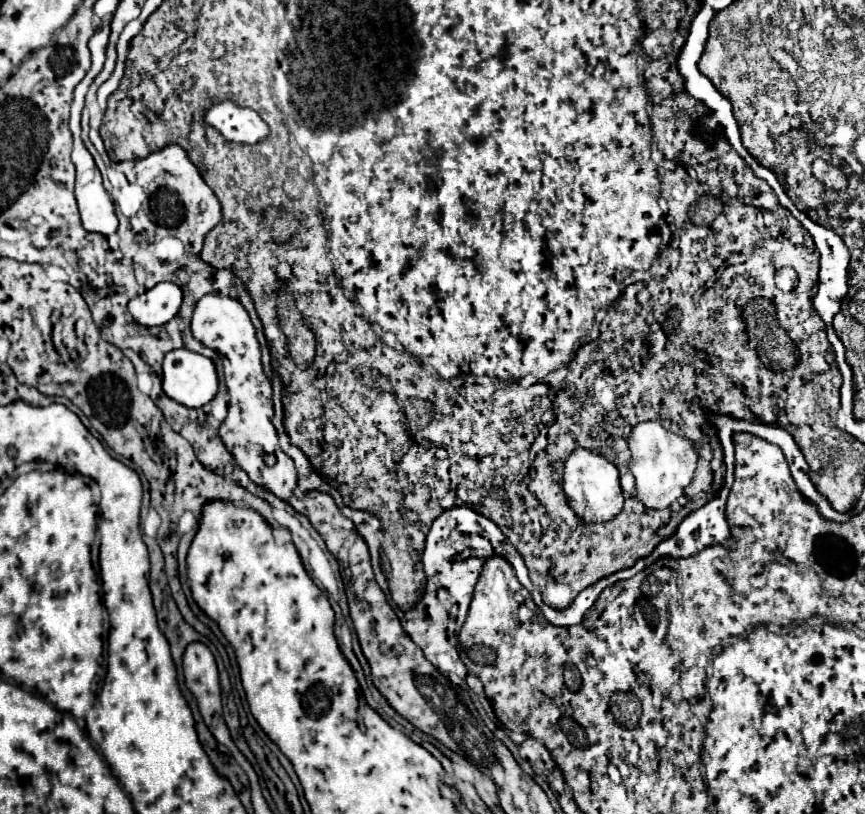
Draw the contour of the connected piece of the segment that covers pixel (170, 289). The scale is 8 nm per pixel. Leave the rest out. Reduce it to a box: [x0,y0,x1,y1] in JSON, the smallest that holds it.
[129,283,183,327]

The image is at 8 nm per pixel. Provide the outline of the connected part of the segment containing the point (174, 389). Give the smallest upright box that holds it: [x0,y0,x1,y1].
[163,347,217,409]

